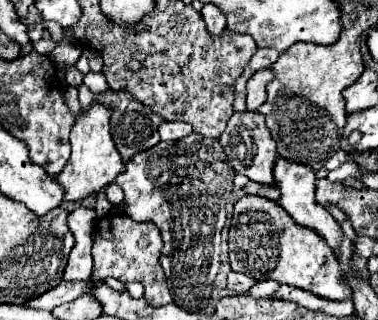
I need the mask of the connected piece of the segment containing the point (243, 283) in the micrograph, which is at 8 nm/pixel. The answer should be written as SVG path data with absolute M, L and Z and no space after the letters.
M230 271L228 273L228 289L232 291L232 293L246 293L252 285L254 285L256 281L252 279L252 277L246 277L246 275L242 275L242 273L234 273L234 271Z

